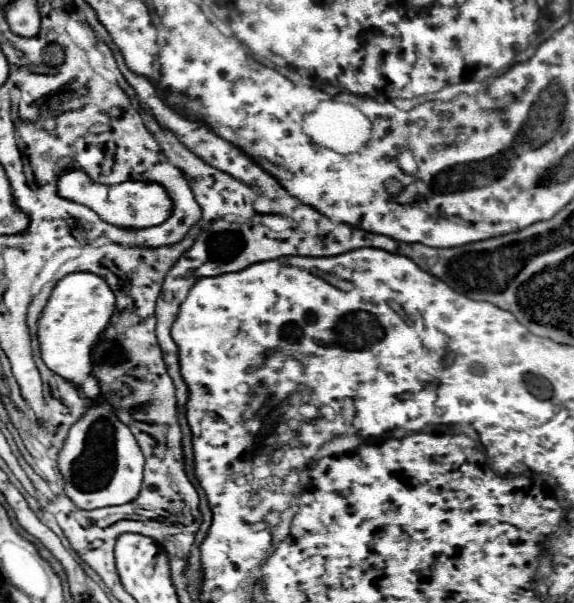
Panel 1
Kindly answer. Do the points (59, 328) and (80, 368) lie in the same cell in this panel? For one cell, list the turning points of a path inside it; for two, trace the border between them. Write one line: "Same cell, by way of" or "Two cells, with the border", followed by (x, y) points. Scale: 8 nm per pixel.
Same cell, by way of (66, 348)

